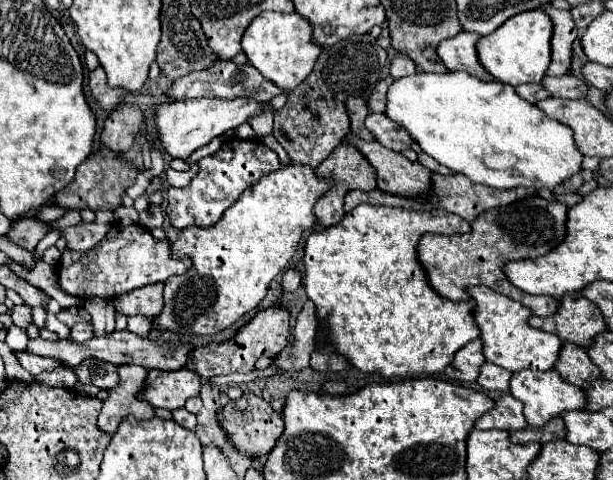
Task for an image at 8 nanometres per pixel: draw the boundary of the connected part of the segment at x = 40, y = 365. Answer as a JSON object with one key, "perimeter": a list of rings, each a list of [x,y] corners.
{"perimeter":[[[18,352],[16,354],[16,358],[18,358],[18,362],[20,362],[20,366],[22,368],[26,368],[30,374],[40,374],[40,372],[50,372],[50,370],[54,370],[54,368],[60,368],[60,366],[64,366],[64,364],[60,364],[60,362],[56,362],[56,360],[52,360],[52,358],[38,358],[38,356],[26,356],[26,352]]]}

